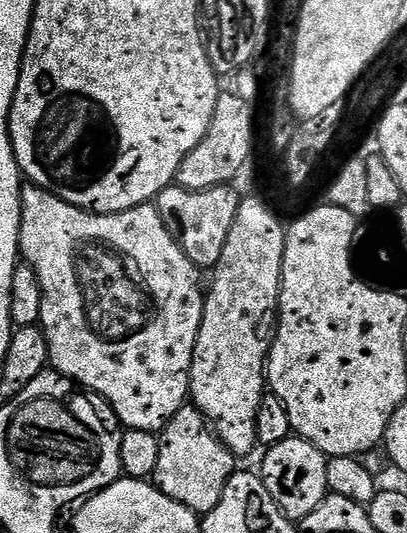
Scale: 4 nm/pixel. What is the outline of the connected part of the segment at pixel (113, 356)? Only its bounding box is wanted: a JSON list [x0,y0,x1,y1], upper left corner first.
[19,183,205,433]

